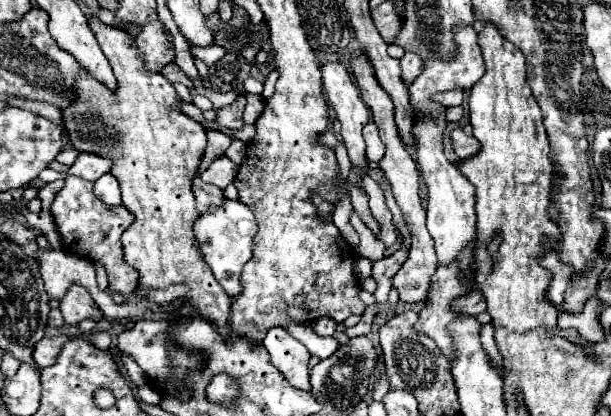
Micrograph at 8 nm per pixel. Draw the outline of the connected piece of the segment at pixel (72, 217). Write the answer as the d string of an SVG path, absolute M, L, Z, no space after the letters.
M69 175L65 187L51 203L51 215L61 235L61 249L69 255L79 255L89 261L97 261L105 267L109 277L109 289L117 293L133 293L137 287L137 271L125 263L121 249L121 233L133 223L133 215L123 207L107 207L93 193L93 183Z

